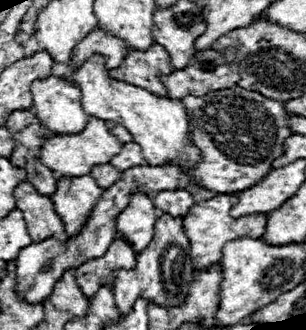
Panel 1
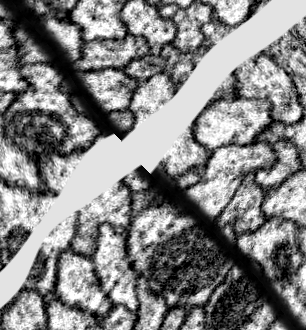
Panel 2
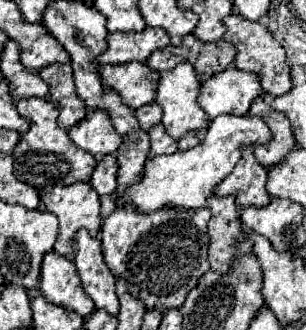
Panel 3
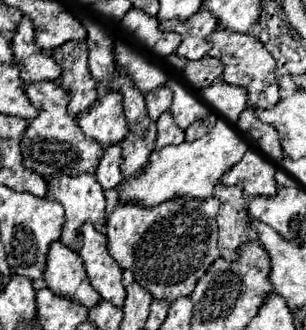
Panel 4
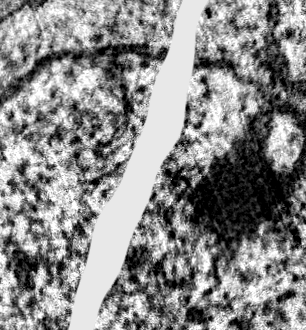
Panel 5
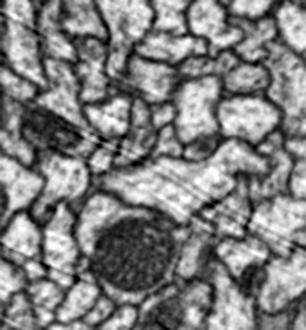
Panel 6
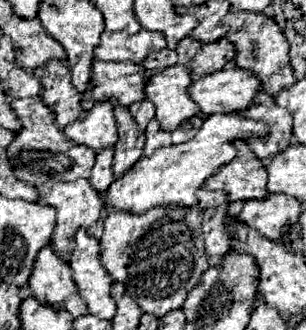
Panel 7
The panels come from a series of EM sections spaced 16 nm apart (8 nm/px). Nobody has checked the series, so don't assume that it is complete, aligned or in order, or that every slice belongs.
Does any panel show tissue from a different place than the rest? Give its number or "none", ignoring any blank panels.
5

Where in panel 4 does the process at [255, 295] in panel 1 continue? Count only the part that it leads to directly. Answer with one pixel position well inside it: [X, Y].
[28, 227]

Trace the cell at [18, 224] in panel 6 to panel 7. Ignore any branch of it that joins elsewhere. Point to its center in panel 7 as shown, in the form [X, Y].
[52, 286]

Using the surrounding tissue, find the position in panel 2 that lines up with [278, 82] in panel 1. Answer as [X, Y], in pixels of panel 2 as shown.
[225, 304]

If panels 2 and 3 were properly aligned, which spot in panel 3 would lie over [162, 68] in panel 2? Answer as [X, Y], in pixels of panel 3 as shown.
[186, 58]

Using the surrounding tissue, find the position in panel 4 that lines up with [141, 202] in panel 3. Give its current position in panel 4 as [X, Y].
[147, 195]

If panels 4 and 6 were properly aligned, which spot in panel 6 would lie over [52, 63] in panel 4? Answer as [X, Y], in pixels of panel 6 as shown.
[73, 49]

